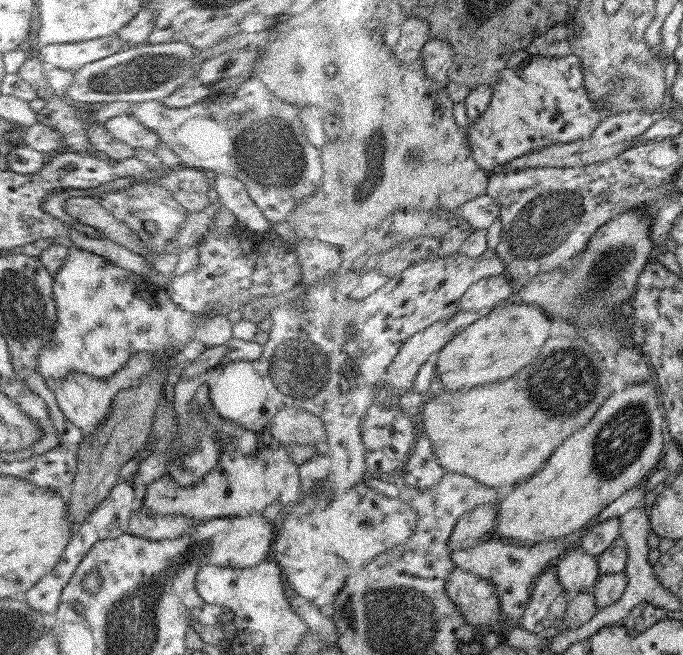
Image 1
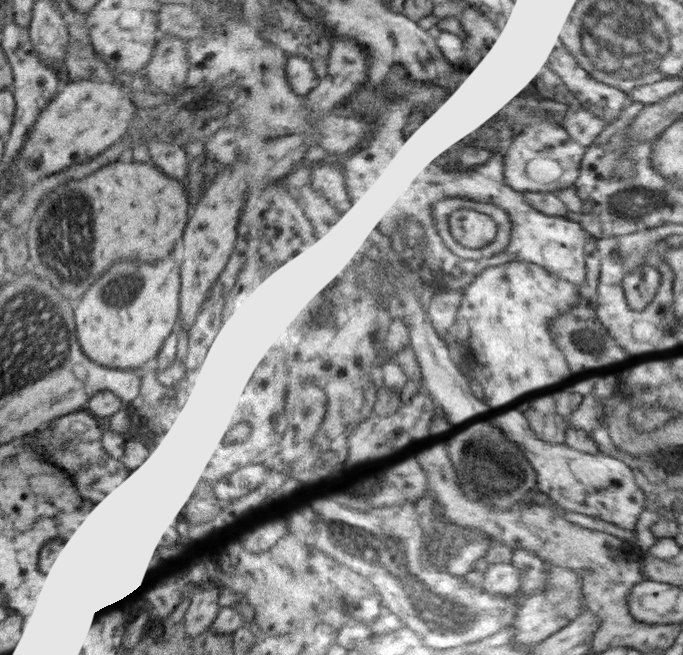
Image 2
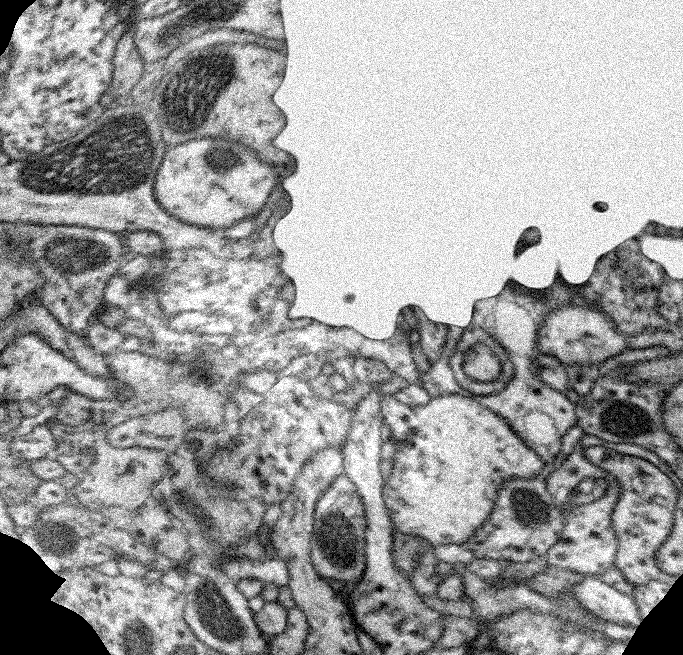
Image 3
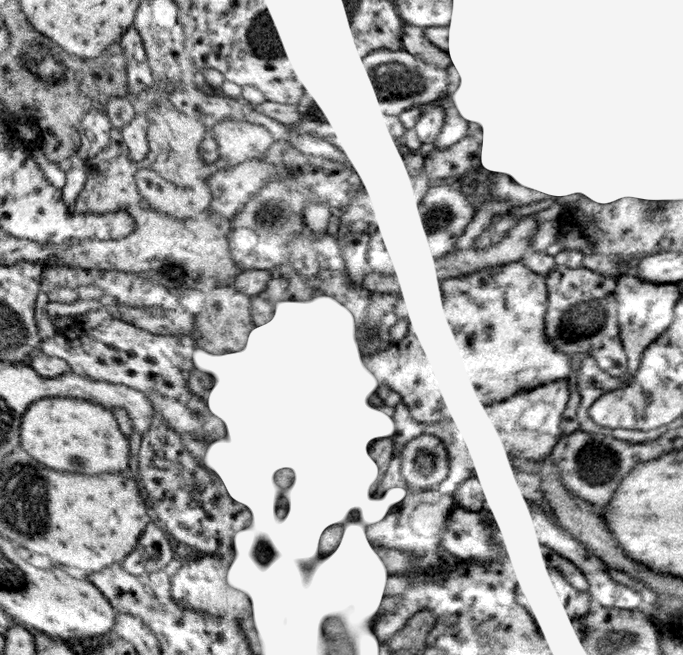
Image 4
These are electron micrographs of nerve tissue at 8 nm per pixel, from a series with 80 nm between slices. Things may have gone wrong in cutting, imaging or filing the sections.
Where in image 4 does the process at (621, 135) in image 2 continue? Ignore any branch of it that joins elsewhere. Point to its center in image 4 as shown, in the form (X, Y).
(595, 465)

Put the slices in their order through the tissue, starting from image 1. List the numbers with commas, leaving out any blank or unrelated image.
1, 4, 3, 2

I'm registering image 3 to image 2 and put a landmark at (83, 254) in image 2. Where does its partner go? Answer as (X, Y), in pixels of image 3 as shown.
(206, 104)

